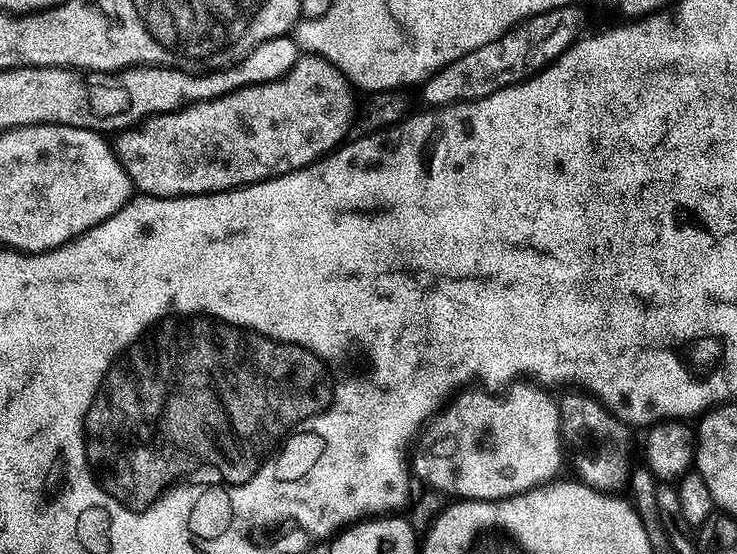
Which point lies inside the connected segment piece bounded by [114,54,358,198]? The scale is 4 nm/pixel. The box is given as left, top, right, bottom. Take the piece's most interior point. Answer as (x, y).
(255, 133)

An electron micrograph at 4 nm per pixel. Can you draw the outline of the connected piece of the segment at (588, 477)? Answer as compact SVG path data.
M568 390L563 397L559 397L560 425L562 434L567 445L572 449L576 448L576 468L580 471L579 479L583 483L589 484L592 488L597 488L600 492L615 493L629 483L630 465L628 466L628 432L623 420L610 411L607 406L601 404L599 399L592 394L585 394L580 390Z

